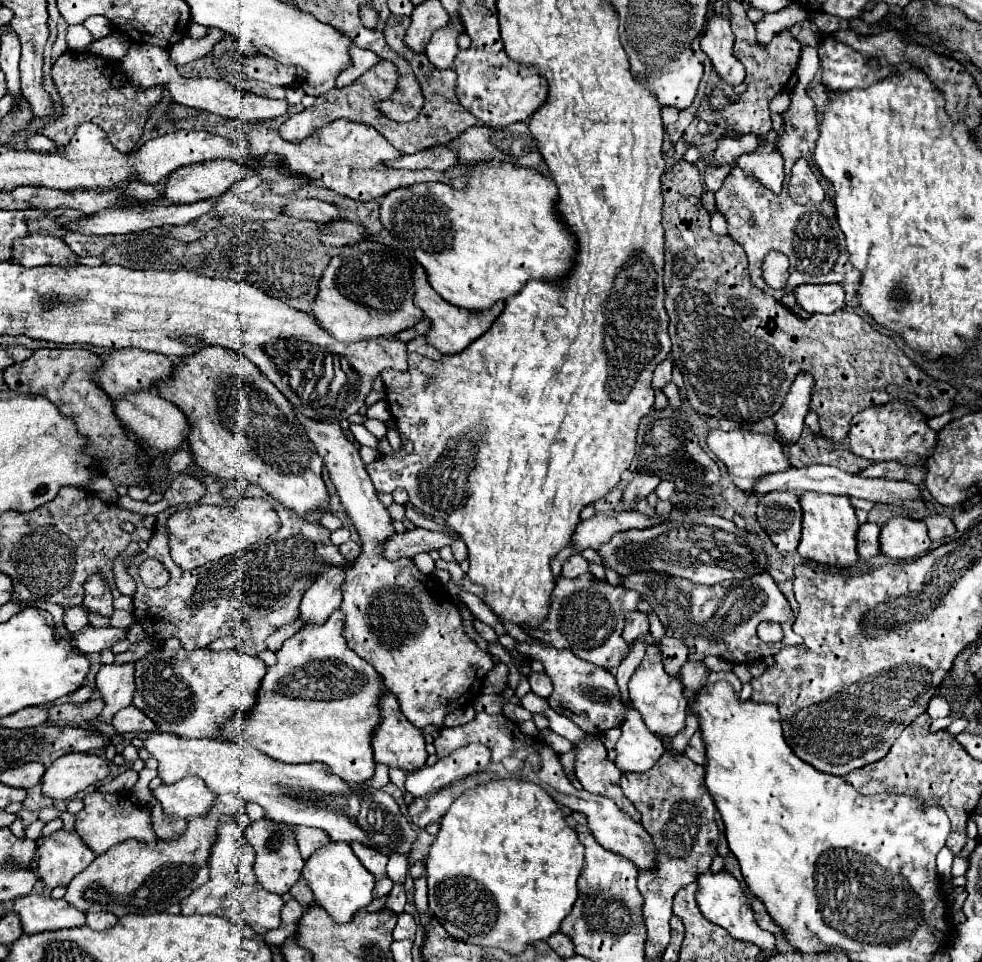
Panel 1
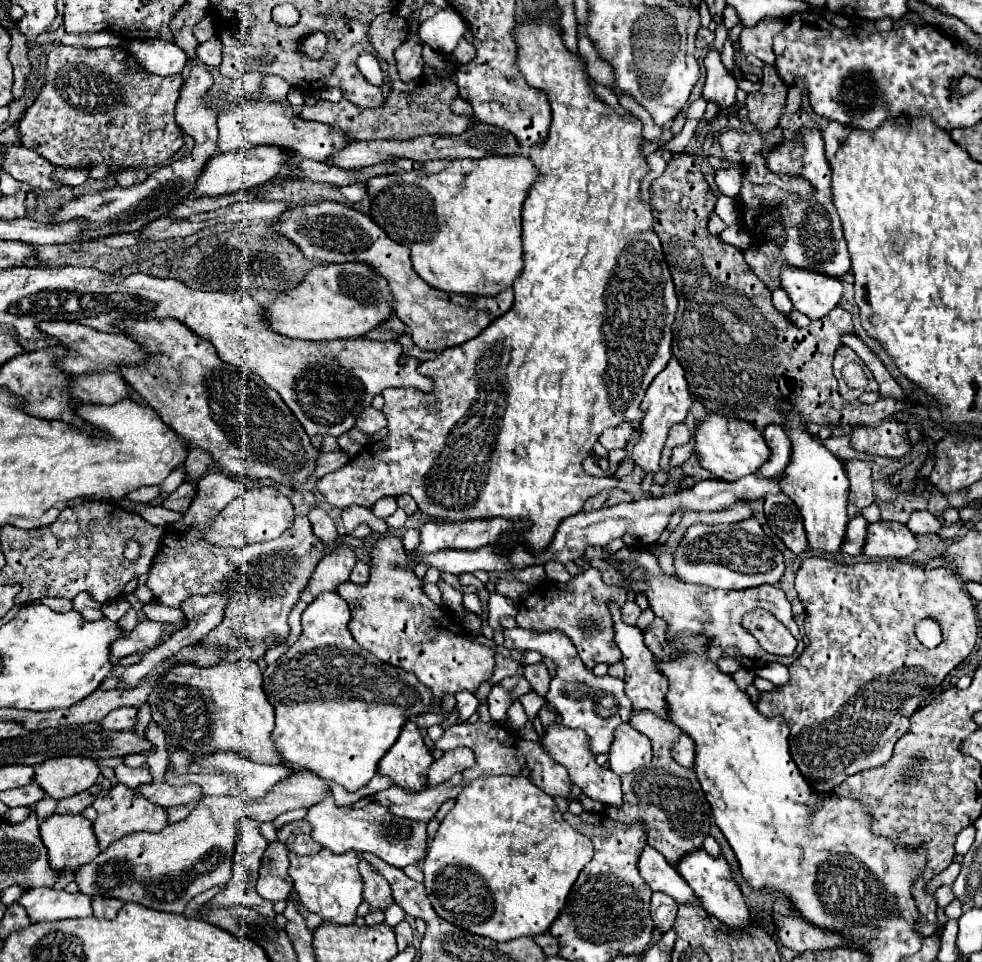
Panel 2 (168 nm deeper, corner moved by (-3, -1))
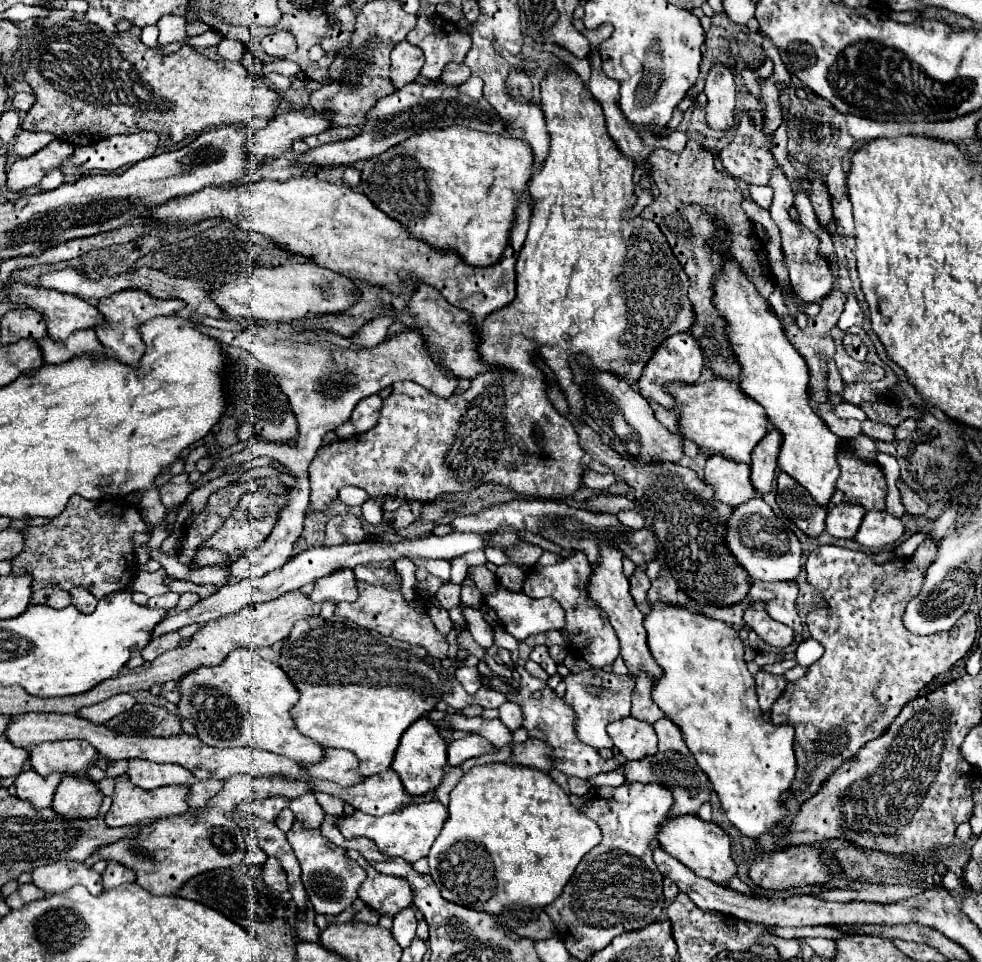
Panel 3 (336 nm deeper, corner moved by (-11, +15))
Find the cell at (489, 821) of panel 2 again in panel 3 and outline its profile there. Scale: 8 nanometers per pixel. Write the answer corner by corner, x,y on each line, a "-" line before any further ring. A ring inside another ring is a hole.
492,762
474,766
450,792
448,820
428,854
428,862
438,890
448,902
470,904
472,910
488,914
502,914
504,908
512,904
530,908
546,908
552,904
564,890
564,884
570,880
582,856
600,840
598,824
570,804
566,792
548,772
520,764

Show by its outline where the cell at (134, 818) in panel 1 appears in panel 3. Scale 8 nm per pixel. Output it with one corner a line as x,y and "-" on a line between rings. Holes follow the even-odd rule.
128,774
116,776
116,790
112,794
112,806
108,810
108,814
104,816
104,822
110,828
120,828
120,826
130,826
130,824
138,824
142,820
158,820
158,818
166,818
166,816
176,816
182,814
184,810
188,812
188,804
186,804
186,796
184,792
188,792
188,786
172,786
172,788
154,788
154,790
144,790
140,786
134,786
128,778

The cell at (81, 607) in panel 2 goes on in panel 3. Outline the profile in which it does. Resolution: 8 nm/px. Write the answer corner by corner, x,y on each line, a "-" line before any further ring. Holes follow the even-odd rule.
76,586
76,588
72,588
70,590
72,592
72,604
78,608
80,606
80,610
84,612
84,614
90,614
94,608
96,608
96,604
98,604
98,600
96,600
96,596
92,596
92,592
88,592
86,588
80,588
80,586

